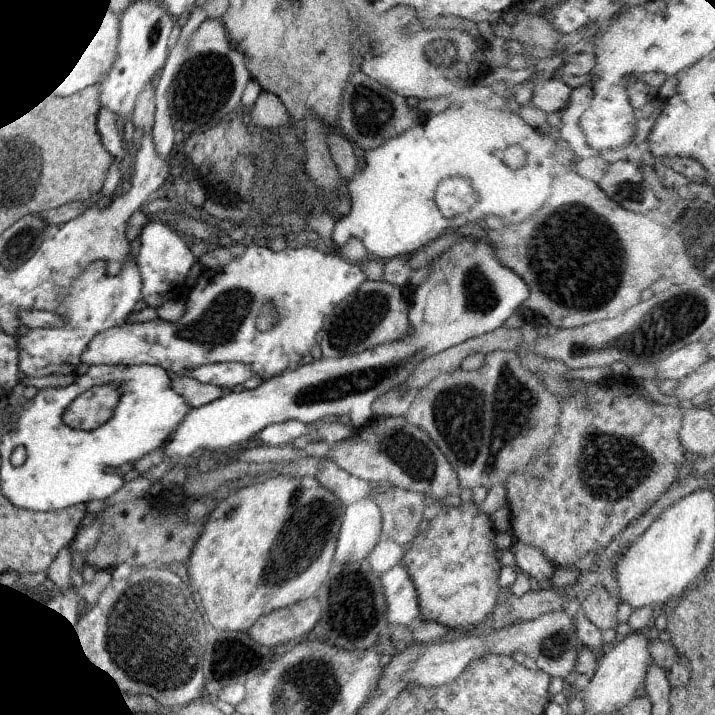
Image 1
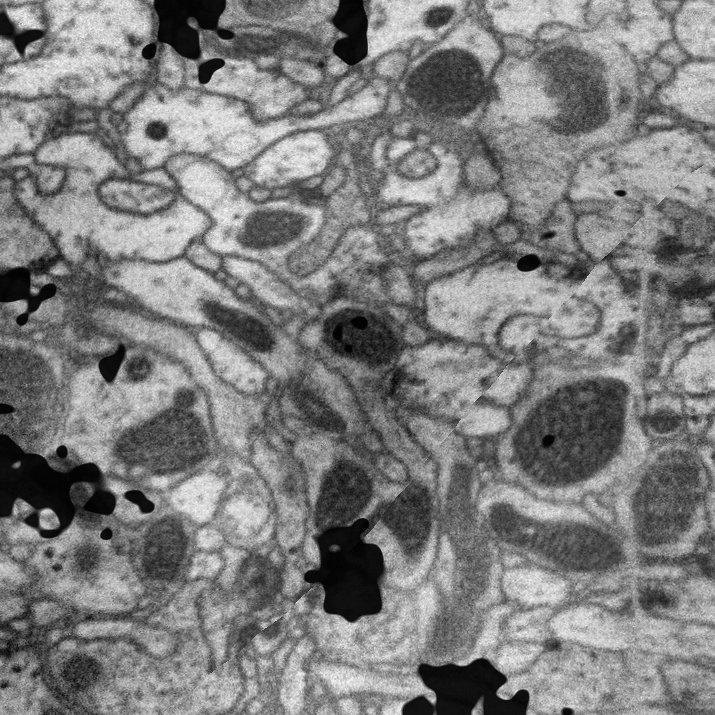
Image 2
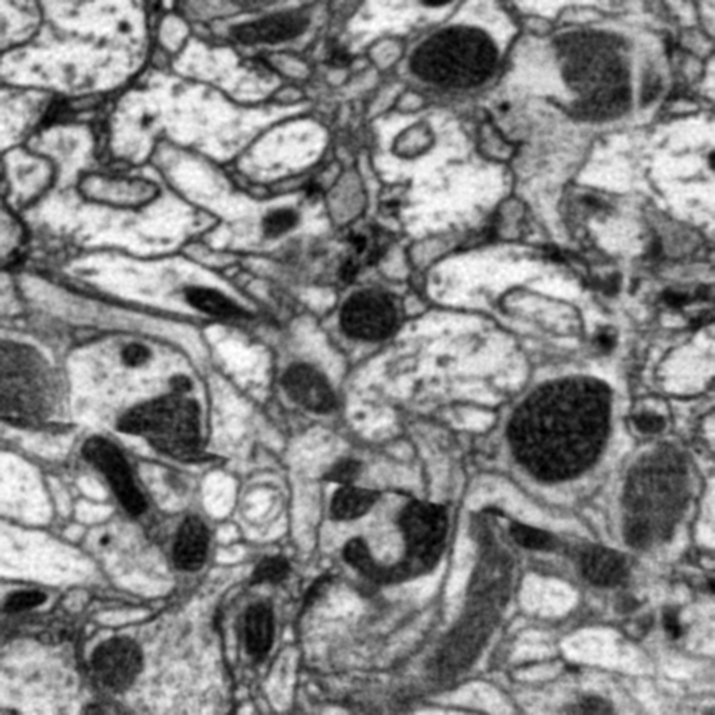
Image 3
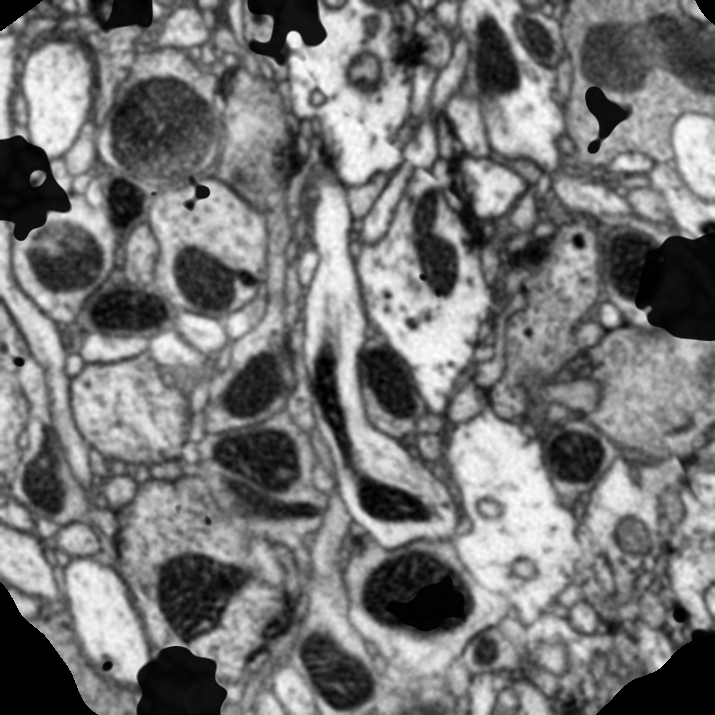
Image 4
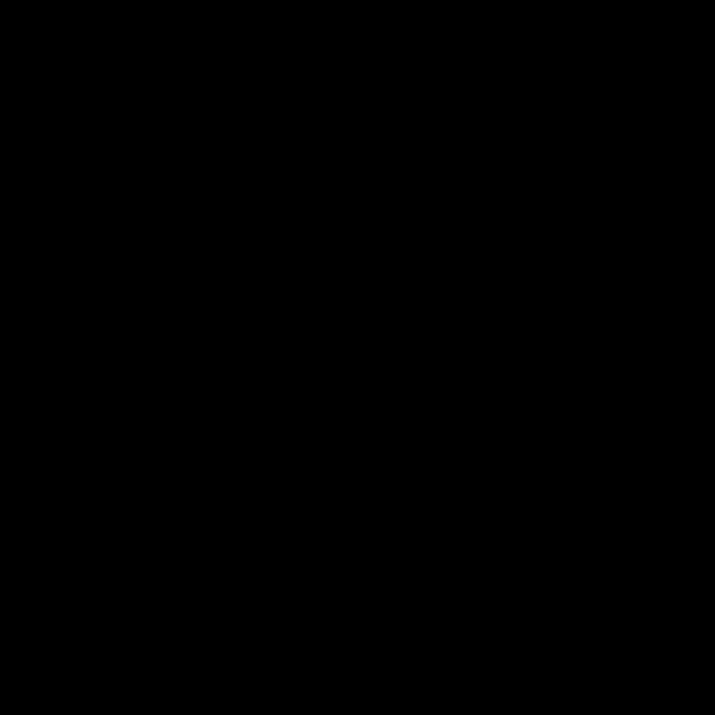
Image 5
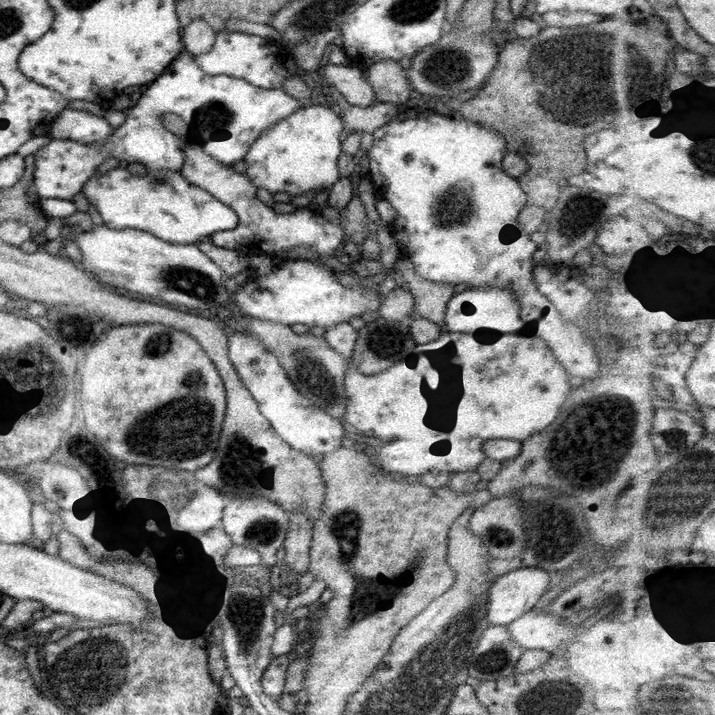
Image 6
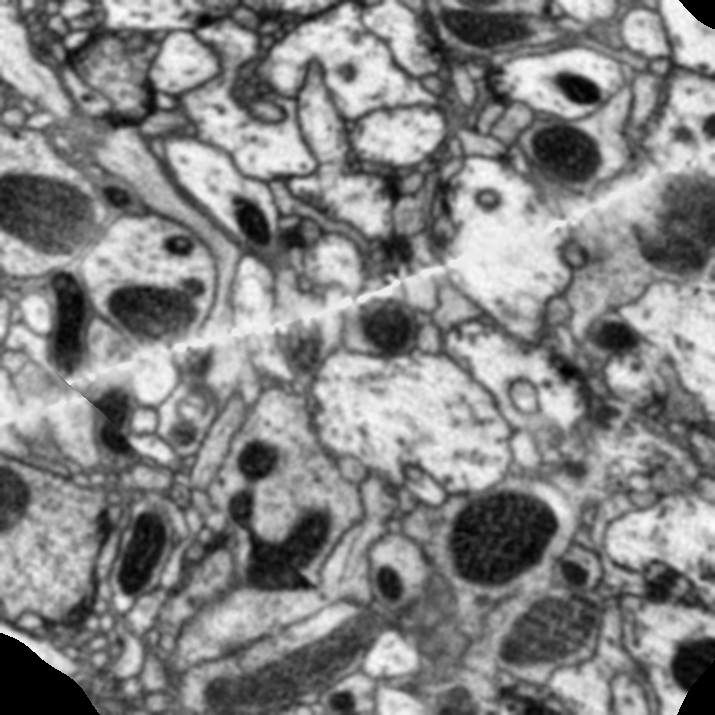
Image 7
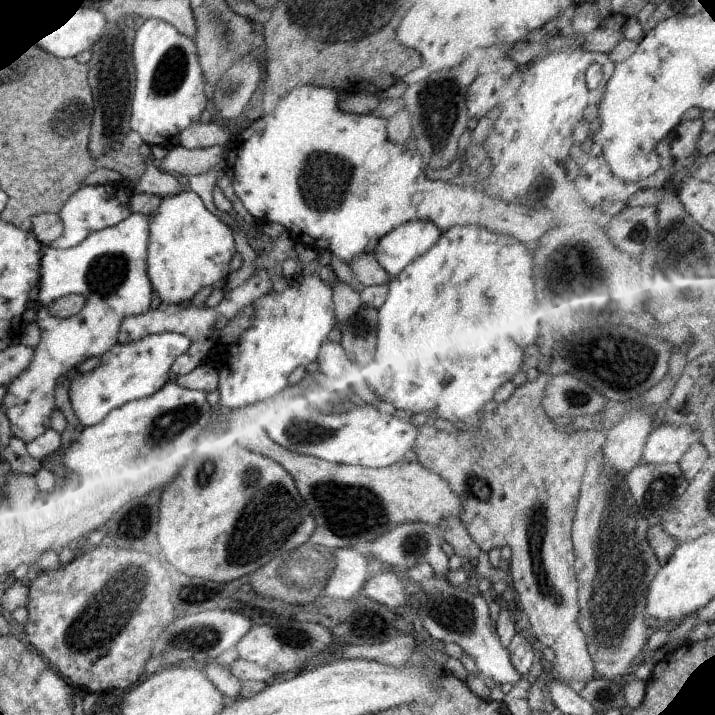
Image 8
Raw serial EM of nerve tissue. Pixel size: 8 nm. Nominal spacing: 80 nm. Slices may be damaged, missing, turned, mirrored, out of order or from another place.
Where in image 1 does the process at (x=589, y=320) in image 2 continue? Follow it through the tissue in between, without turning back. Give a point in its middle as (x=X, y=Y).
(x=456, y=196)

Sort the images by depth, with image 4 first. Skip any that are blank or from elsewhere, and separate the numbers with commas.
4, 1, 2, 3, 7, 6, 8

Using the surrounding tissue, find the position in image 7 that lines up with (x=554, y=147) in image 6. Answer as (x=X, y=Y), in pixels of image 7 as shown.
(x=624, y=271)

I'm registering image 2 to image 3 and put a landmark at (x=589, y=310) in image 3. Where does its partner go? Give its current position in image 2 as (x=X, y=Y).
(x=609, y=306)

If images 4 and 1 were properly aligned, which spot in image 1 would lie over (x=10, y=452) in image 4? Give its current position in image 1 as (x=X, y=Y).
(x=528, y=674)

